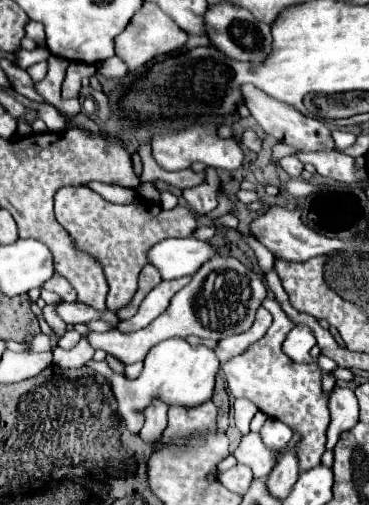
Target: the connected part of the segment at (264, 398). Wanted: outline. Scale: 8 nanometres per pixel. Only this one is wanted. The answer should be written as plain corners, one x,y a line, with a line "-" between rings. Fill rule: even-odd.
267,297
263,301
263,307
273,318
267,335
257,343
249,345
245,353
229,359
221,369
225,373
227,387
233,397
245,397
253,401
265,415
287,423
293,431
303,435
301,443
295,447
295,453
299,455
301,471
307,471
319,465
321,455
325,453
325,431
329,425
329,409
327,409
329,397
321,391
323,373
317,363
295,363
281,351
283,343
281,335
287,335
295,327
295,323
285,315
285,311
277,305
275,299

